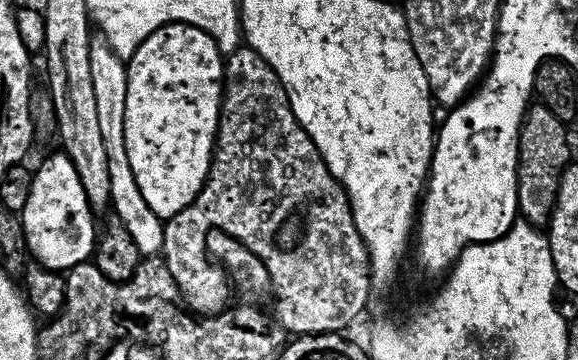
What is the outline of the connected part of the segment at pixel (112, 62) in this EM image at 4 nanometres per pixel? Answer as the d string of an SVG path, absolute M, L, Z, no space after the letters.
M102 38L92 39L88 48L89 74L92 75L101 138L104 139L104 146L108 156L109 190L111 191L110 207L112 209L117 208L115 210L116 215L125 223L128 231L142 251L162 249L164 223L149 210L149 206L133 178L133 170L129 166L129 158L123 145L127 65L124 59L116 55L114 50L107 45L107 41Z

